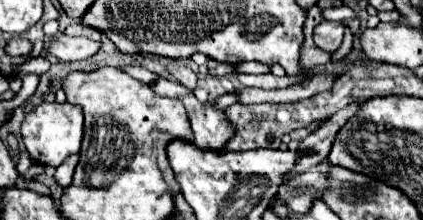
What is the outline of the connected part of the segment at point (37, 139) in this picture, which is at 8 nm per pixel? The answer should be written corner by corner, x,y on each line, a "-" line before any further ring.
41,103
31,113
25,115
21,125
21,137
35,163
45,163
45,167
59,167
69,155
79,153
83,137
83,111
71,103

